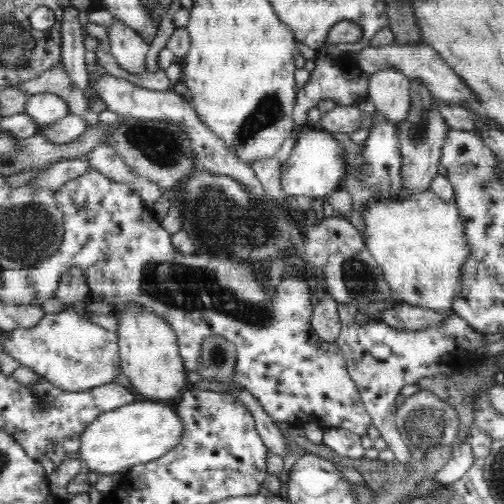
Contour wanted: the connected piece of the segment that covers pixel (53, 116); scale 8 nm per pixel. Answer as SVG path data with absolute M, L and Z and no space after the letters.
M52 93L31 95L24 112L28 113L42 128L62 120L69 113L66 101Z

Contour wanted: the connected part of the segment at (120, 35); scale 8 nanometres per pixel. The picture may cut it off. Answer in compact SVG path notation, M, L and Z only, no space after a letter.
M115 19L114 24L108 28L108 39L111 44L110 54L116 58L120 68L130 74L144 74L147 71L144 60L149 44L132 28Z

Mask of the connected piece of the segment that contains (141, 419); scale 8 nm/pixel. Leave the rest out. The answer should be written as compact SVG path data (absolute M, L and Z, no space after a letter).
M150 400L135 401L106 412L94 420L94 423L81 435L80 458L90 470L94 470L94 473L102 472L102 474L114 474L120 472L122 468L135 467L140 462L156 460L176 447L184 435L184 424L181 423L180 415L176 415L176 413L173 406L152 403Z

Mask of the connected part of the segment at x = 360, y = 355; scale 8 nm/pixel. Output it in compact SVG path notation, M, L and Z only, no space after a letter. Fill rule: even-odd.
M338 303L341 331L335 341L340 347L352 381L356 383L362 403L371 416L372 425L380 431L380 437L386 441L388 449L395 454L400 464L412 464L412 460L421 460L424 452L420 449L409 450L399 434L395 415L395 400L407 384L418 383L422 378L454 374L468 375L468 372L481 372L483 365L496 362L497 355L480 355L474 353L476 348L489 345L484 333L476 330L466 320L455 313L448 316L440 326L430 326L424 330L396 330L384 321L364 320L355 304ZM382 343L390 346L390 356L378 360L372 356L372 346Z

